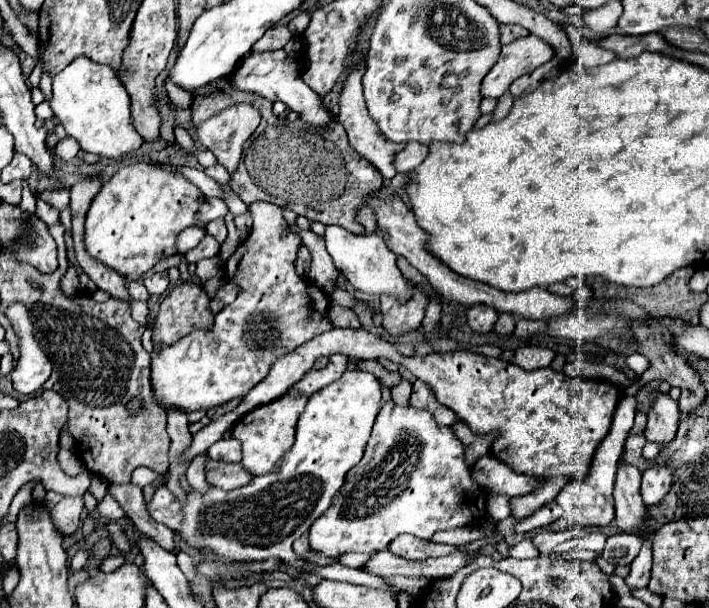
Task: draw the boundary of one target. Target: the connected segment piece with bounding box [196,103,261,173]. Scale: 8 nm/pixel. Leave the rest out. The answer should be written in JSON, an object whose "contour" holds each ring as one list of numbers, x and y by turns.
{"contour":[[233,105,196,127,198,141,216,155,220,165,234,173,242,157,242,145,254,133,260,120,260,112,252,105]]}

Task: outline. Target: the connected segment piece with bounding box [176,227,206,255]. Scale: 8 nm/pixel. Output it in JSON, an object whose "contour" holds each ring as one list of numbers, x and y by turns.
{"contour":[[188,227,188,229,184,229,180,235,178,235,178,241,176,241,176,247,178,247,178,253,186,253,186,251,190,251,190,249,194,249,196,245,198,245,198,241,204,237,206,233,202,231,202,229,198,229,198,227]]}

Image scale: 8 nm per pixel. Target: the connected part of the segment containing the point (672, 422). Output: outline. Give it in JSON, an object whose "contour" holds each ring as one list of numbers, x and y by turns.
{"contour":[[652,391,650,393,650,413,648,413,648,425,646,425,646,439,654,441,658,445,670,443,676,437,680,421,680,409,678,403,672,401,666,393]]}

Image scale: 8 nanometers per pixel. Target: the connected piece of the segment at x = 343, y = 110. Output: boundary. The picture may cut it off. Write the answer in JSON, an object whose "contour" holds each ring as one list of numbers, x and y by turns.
{"contour":[[356,57,354,65,356,65,356,69,348,75,348,81,344,83,344,89,342,89,342,95,340,95,340,115,338,115,338,121,344,125,344,129,348,133,350,145,362,157,366,157,382,173,384,179,392,179,398,173,396,171,396,165,394,165,394,159,396,159,396,153,402,151,404,143,392,143,390,139,386,139,382,135,382,131,378,131,378,125,370,117,370,111,368,111,366,101,364,101,364,95,362,95,362,81,360,79,364,75,364,61,360,61,360,57]]}

